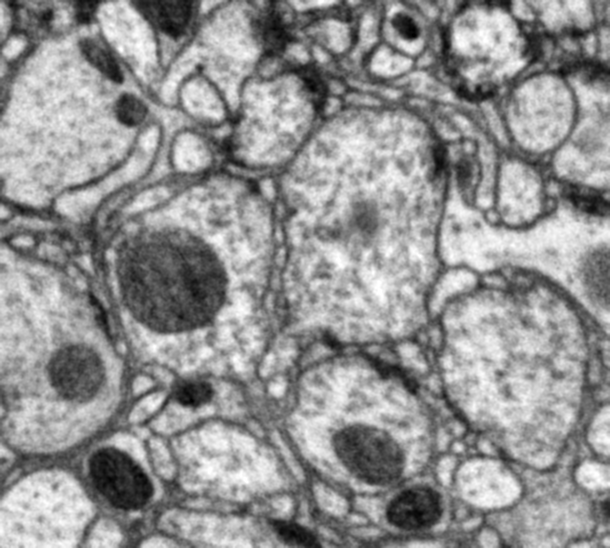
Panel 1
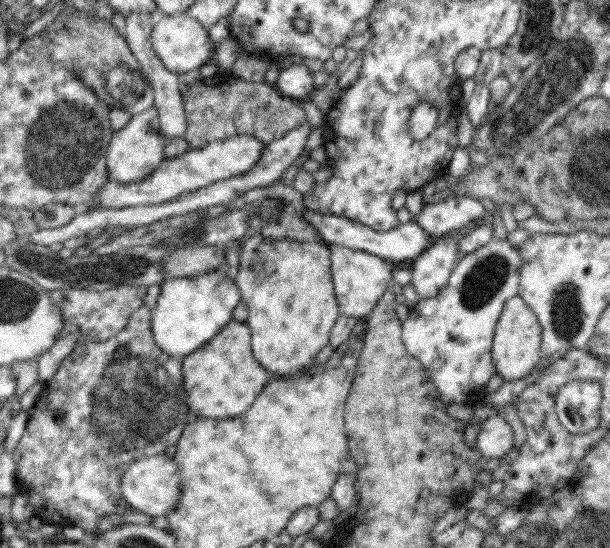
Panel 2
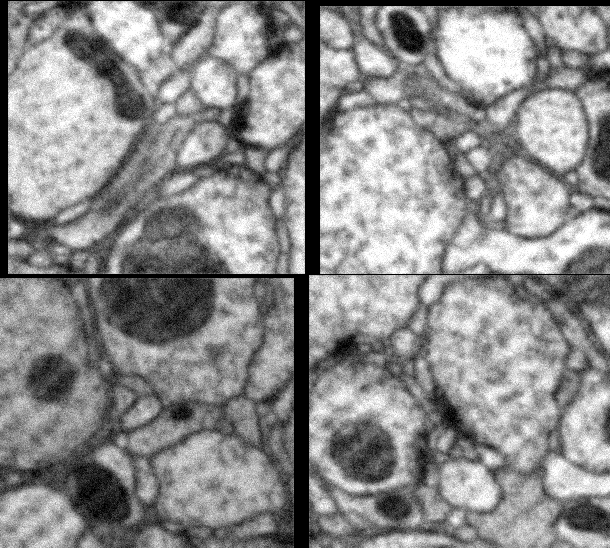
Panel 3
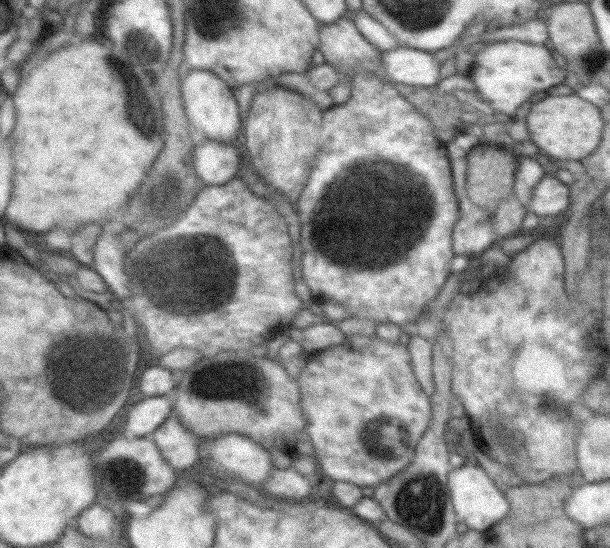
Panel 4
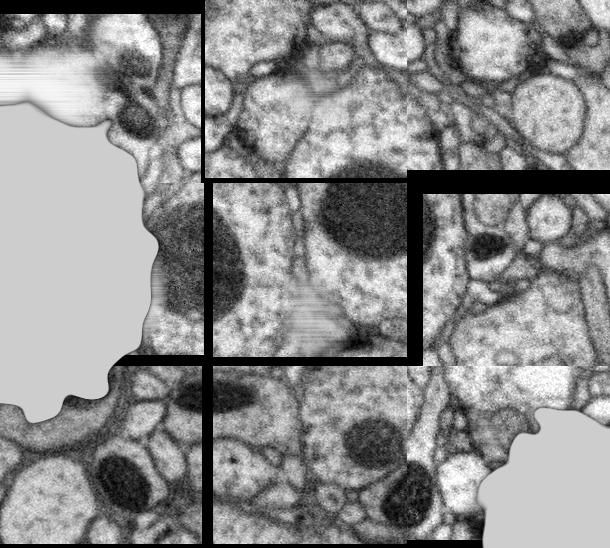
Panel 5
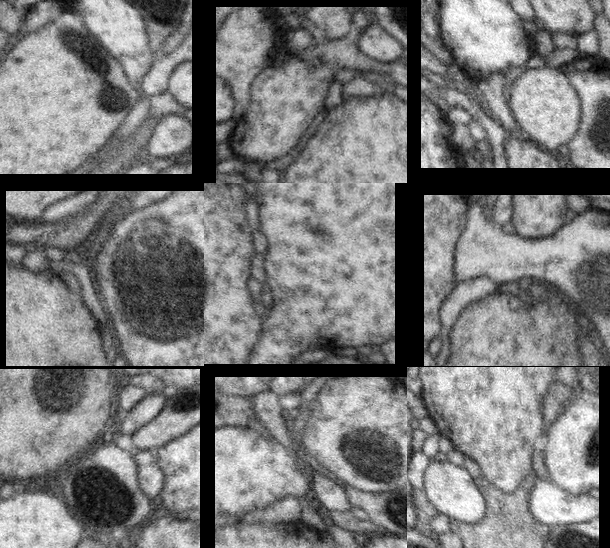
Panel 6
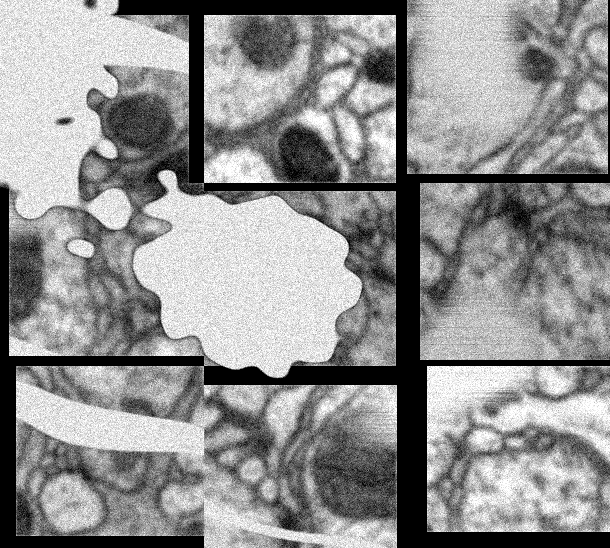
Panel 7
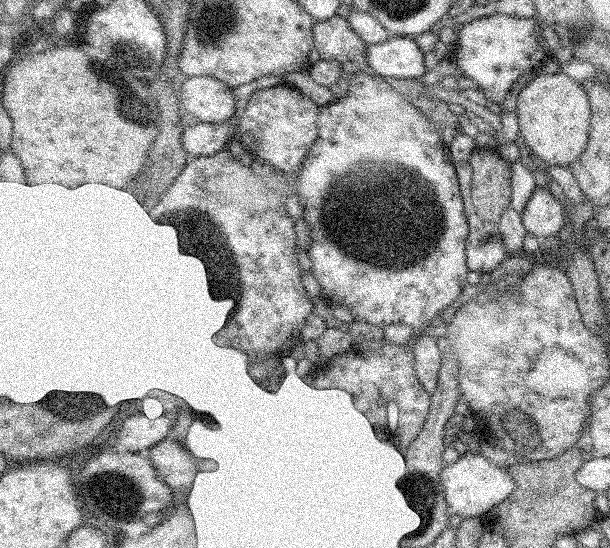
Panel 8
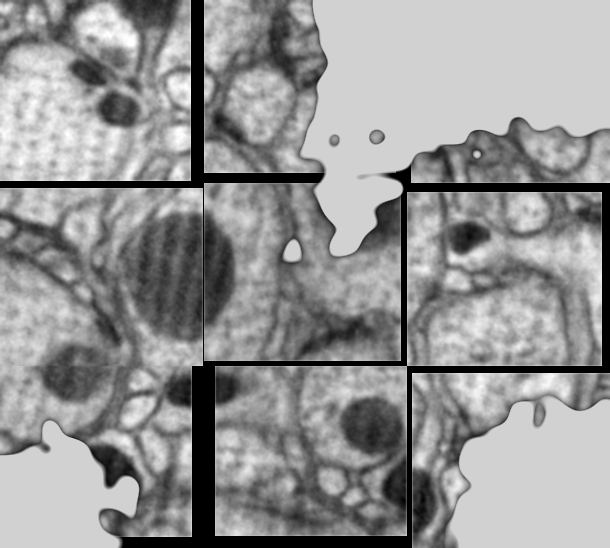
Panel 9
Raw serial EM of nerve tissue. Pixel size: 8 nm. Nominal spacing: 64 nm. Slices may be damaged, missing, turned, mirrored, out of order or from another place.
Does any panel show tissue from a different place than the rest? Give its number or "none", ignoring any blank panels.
2

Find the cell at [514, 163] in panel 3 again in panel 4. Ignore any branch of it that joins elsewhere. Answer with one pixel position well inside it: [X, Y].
[552, 199]

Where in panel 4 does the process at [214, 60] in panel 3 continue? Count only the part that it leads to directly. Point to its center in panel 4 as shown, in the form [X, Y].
[214, 106]

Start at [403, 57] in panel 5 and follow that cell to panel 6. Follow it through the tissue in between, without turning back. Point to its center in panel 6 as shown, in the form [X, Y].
[376, 41]

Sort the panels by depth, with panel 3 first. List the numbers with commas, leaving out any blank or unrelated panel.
3, 6, 1, 7, 9, 5, 8, 4

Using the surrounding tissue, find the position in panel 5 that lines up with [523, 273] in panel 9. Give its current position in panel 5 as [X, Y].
[543, 279]

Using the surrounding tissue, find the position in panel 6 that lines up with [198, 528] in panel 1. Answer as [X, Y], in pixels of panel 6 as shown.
[188, 535]

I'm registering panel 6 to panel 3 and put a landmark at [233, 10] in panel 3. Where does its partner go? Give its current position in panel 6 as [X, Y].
[234, 23]

